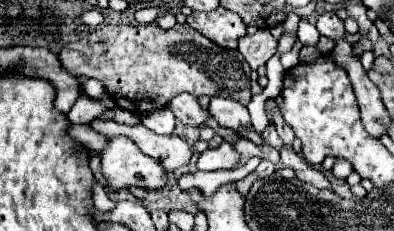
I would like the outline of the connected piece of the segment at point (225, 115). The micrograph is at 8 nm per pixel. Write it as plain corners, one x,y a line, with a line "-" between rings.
211,97
209,101
209,113
217,119
221,127
231,127
235,131
241,131
249,125
249,111
247,107
241,107
233,99
225,97

